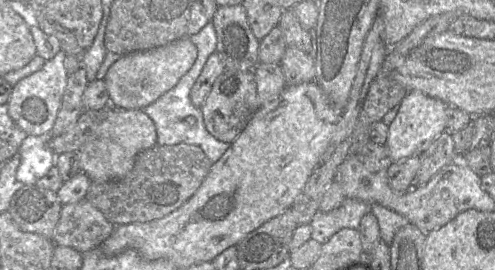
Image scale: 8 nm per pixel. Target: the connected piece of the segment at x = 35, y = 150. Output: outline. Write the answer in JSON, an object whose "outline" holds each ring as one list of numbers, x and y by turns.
{"outline":[[51,131,43,135,27,135,19,147,20,165,16,177,24,185,36,184,52,166,56,155,49,146]]}

